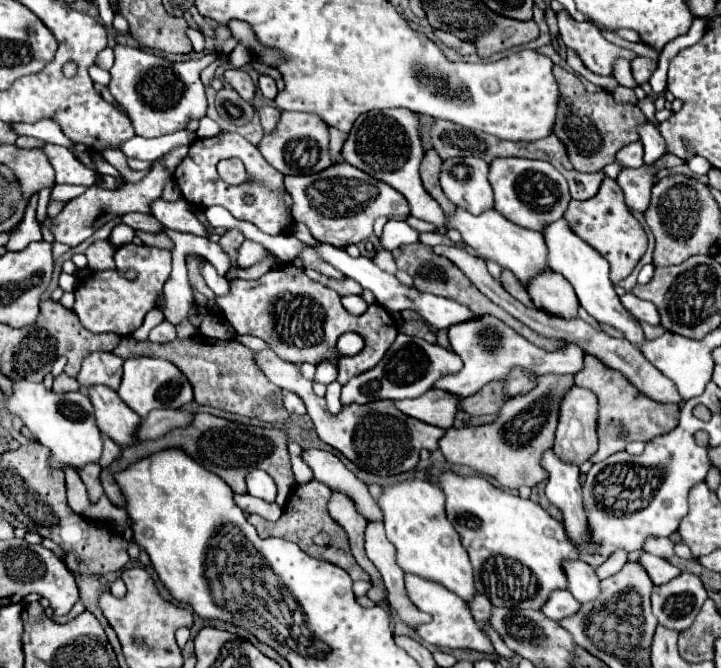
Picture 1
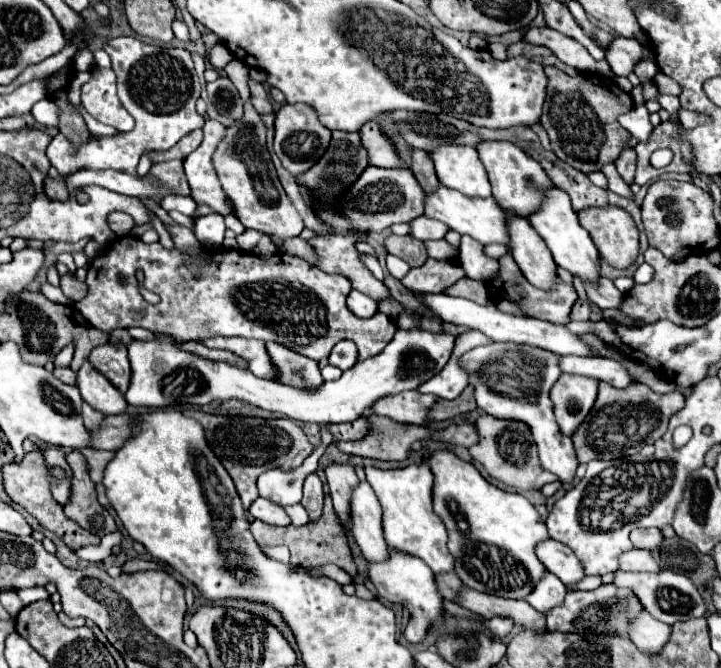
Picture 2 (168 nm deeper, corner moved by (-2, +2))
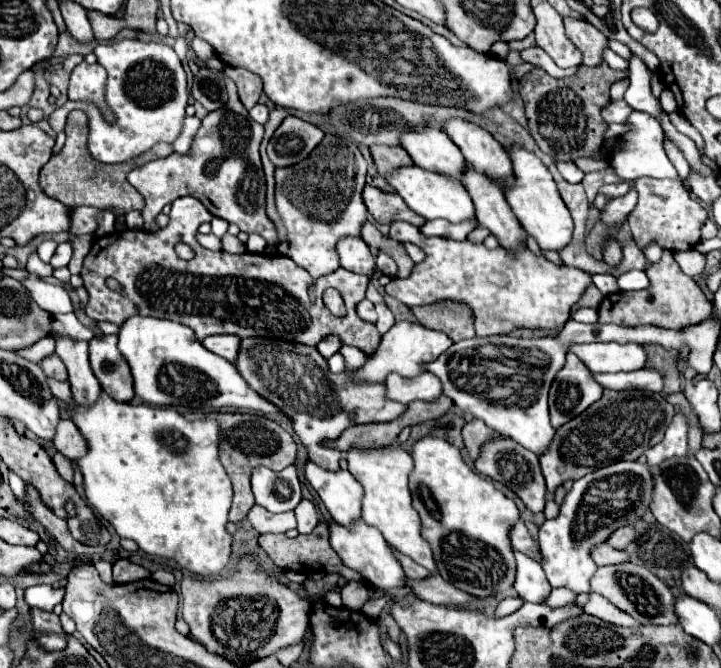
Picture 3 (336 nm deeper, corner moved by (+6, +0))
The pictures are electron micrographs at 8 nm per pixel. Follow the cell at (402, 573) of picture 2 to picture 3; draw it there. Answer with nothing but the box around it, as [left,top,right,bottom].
[330,519,406,589]

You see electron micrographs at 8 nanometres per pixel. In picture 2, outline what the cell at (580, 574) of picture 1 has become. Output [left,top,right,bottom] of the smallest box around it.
[536,539,584,585]

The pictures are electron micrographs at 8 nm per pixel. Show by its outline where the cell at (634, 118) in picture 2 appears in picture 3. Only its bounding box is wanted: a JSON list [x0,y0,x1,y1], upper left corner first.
[602,101,634,123]

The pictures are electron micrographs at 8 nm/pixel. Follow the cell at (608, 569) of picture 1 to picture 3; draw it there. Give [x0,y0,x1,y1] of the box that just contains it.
[546,587,576,607]

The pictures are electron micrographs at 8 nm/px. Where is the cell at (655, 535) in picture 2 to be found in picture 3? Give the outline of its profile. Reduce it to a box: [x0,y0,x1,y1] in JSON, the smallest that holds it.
[608,527,636,549]

